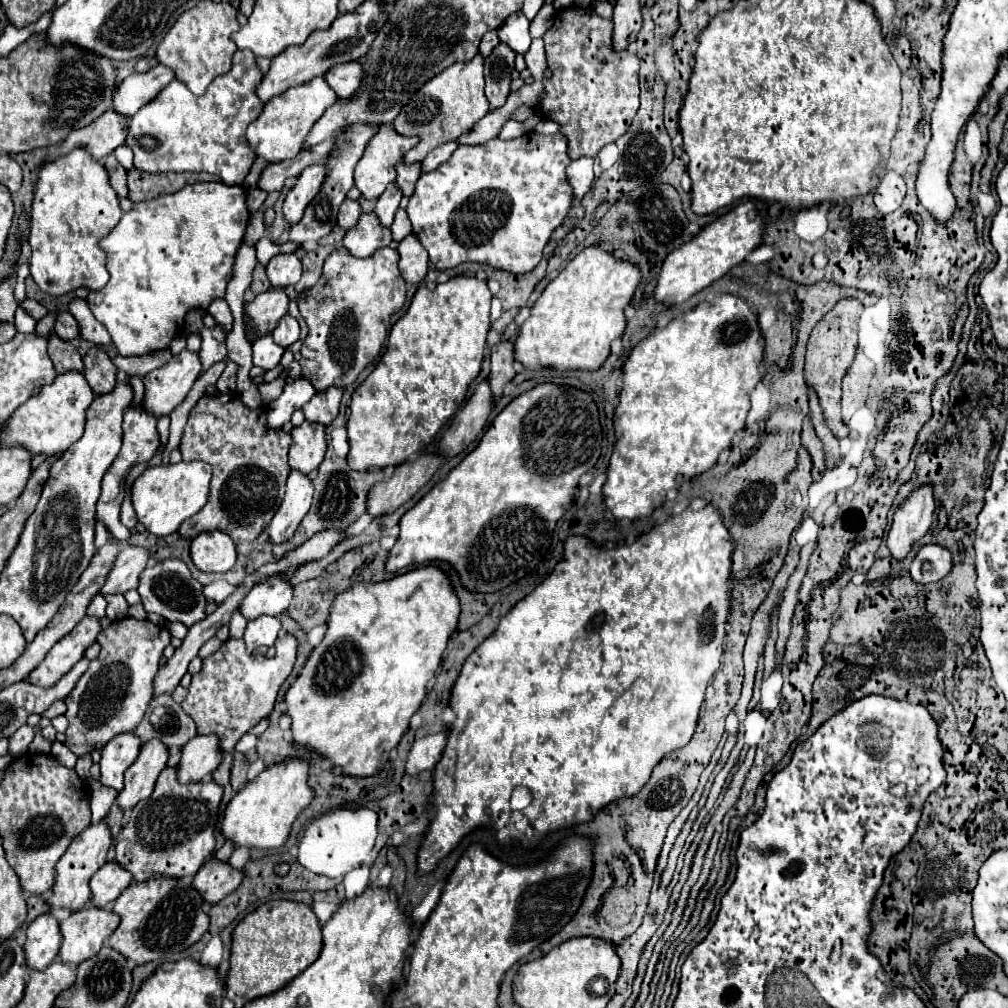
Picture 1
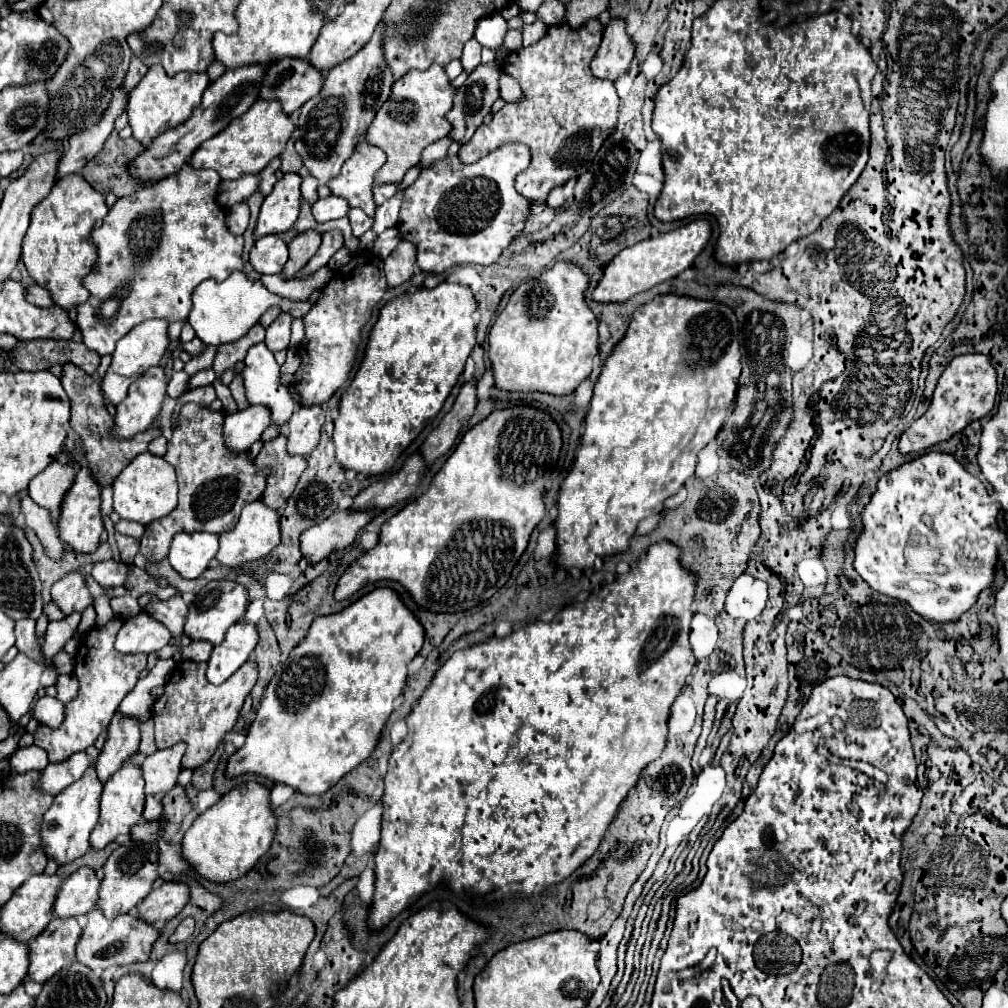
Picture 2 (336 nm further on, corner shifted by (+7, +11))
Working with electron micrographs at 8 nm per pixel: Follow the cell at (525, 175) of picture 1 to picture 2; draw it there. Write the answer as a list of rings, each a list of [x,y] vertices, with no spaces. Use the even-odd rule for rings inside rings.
[[[505,143],[471,165],[455,155],[425,167],[417,181],[407,187],[397,221],[401,239],[417,247],[417,265],[425,273],[443,273],[461,263],[495,263],[523,231],[525,217],[529,217],[531,201],[515,191],[513,181],[531,161],[527,145]]]

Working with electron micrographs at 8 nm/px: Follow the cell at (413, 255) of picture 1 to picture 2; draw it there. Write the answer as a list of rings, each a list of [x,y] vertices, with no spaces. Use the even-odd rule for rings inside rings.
[[[401,241],[397,245],[397,249],[385,259],[385,277],[387,277],[389,287],[401,285],[413,275],[415,257],[417,257],[417,249],[413,243]]]

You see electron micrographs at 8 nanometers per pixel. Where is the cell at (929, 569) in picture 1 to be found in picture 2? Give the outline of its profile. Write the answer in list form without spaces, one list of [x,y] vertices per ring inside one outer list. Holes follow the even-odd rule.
[[[933,451],[933,453],[927,453],[927,455],[921,455],[919,459],[911,461],[911,463],[905,463],[903,467],[899,469],[893,469],[889,475],[885,475],[879,485],[877,485],[877,491],[875,495],[871,497],[869,505],[865,507],[863,511],[863,537],[857,541],[855,545],[855,569],[857,573],[869,583],[871,589],[883,593],[883,595],[889,595],[889,597],[895,597],[895,599],[901,599],[901,601],[907,601],[911,605],[911,609],[919,615],[923,615],[925,619],[929,621],[935,621],[935,623],[947,623],[947,621],[955,621],[959,619],[959,615],[963,611],[967,611],[969,607],[973,607],[973,603],[977,601],[977,595],[991,585],[993,581],[993,569],[995,569],[995,563],[997,563],[997,547],[999,547],[999,527],[997,527],[997,509],[993,507],[993,501],[991,501],[991,495],[987,493],[985,485],[973,477],[953,455],[947,455],[947,453],[939,453],[939,451]]]

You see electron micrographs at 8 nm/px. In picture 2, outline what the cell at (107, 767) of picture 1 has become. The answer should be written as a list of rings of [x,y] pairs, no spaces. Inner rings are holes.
[[[91,763],[85,775],[55,795],[53,805],[43,817],[41,825],[41,837],[43,837],[43,849],[47,857],[53,857],[59,865],[69,863],[89,851],[89,833],[99,821],[99,799],[103,793],[103,783],[97,777],[95,765]]]

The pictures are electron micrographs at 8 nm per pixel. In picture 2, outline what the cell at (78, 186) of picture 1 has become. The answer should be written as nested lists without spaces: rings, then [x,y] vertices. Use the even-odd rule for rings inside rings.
[[[79,173],[65,175],[55,181],[51,193],[35,205],[31,213],[31,225],[23,239],[23,263],[35,283],[47,289],[63,309],[71,309],[89,299],[89,291],[83,287],[83,279],[89,275],[97,253],[91,245],[91,231],[107,215],[105,195],[97,193],[85,177]]]

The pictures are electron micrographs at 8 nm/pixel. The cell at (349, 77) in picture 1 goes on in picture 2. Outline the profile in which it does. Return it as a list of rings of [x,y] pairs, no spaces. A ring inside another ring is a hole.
[[[275,61],[267,69],[267,77],[261,85],[261,99],[279,99],[285,113],[301,109],[311,97],[323,89],[325,73],[313,67],[309,61]]]

